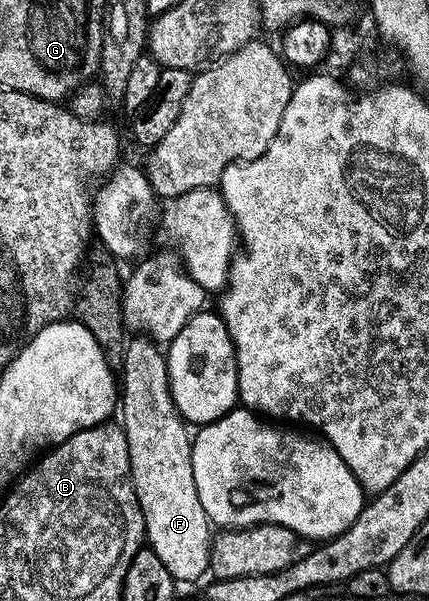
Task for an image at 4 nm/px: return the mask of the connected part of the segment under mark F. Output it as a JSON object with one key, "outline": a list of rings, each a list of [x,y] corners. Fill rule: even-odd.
{"outline":[[[137,337],[135,339],[137,340],[130,340],[126,346],[124,365],[119,377],[119,417],[121,413],[119,421],[127,435],[127,447],[131,455],[131,475],[133,476],[135,495],[139,499],[139,507],[143,511],[147,545],[148,548],[155,551],[155,555],[159,555],[159,559],[163,559],[163,563],[167,563],[167,571],[171,571],[174,581],[178,583],[197,581],[204,573],[206,575],[210,572],[211,522],[209,516],[203,511],[203,503],[199,503],[199,491],[195,491],[195,471],[191,471],[191,451],[193,450],[191,433],[188,433],[190,430],[187,428],[186,422],[182,421],[181,415],[177,412],[175,403],[169,394],[169,372],[166,370],[164,352],[162,350],[160,352],[157,349],[159,347],[150,338]]]}

